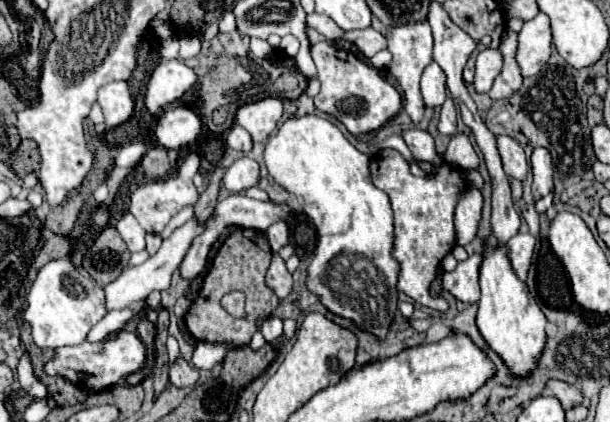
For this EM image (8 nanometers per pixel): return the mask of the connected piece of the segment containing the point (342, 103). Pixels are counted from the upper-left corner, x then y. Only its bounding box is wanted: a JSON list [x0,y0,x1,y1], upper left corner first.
[311,40,401,134]

